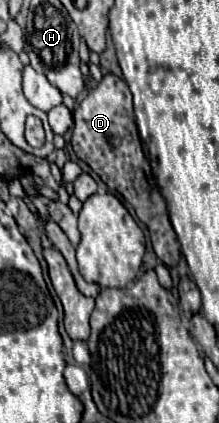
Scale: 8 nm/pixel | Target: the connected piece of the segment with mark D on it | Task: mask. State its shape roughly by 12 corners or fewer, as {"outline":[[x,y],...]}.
{"outline":[[115,74],[73,110],[79,160],[149,228],[181,258],[143,154],[129,86]]}

